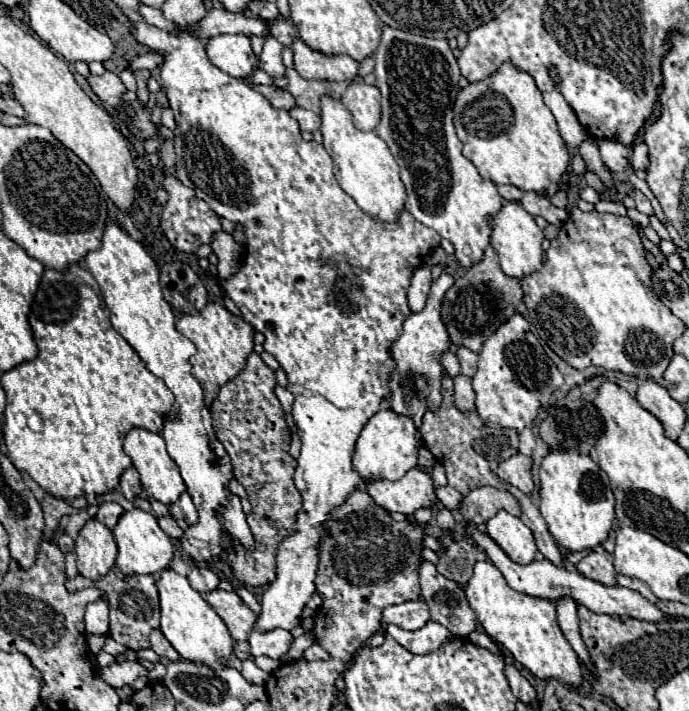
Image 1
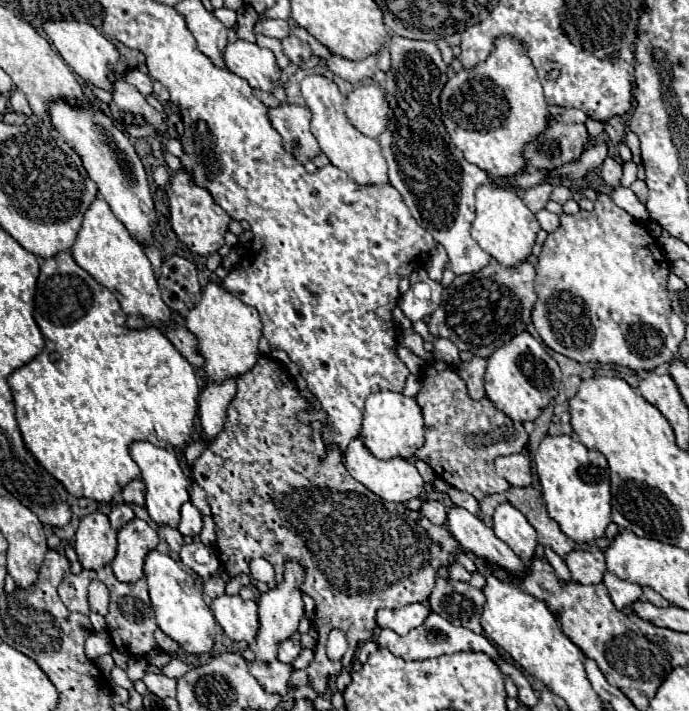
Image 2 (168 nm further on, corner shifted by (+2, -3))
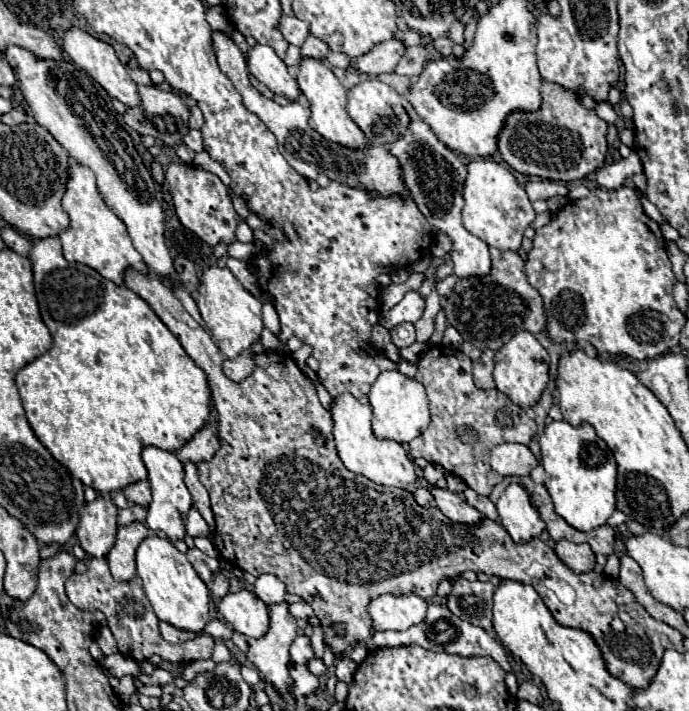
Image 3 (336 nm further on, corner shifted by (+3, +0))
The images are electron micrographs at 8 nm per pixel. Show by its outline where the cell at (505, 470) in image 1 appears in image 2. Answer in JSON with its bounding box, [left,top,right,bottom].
[495,454,531,486]

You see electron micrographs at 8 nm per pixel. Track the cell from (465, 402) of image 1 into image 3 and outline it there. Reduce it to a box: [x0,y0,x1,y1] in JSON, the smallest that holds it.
[474,349,494,389]

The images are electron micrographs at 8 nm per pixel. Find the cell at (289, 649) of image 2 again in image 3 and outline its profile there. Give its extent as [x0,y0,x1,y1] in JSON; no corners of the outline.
[290,635,314,663]

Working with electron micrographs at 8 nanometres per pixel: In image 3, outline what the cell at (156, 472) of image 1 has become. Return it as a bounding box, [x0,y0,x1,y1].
[142,447,192,541]

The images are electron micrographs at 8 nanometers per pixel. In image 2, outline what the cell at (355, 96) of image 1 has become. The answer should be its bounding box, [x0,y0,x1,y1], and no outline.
[345,84,387,138]

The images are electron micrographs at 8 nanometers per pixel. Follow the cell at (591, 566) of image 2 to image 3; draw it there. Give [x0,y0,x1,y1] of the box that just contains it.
[554,539,596,573]

